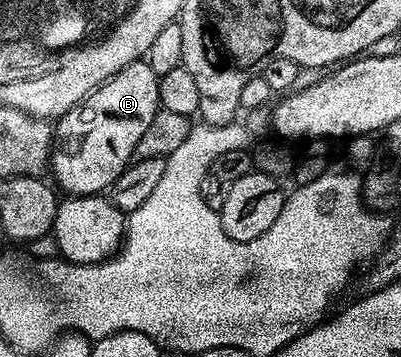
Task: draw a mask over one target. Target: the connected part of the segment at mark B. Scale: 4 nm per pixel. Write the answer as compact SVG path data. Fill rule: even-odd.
M145 59L136 60L57 121L48 168L54 171L53 183L62 187L67 197L105 193L105 188L109 189L135 159L136 142L140 142L148 122L160 111L158 77Z

